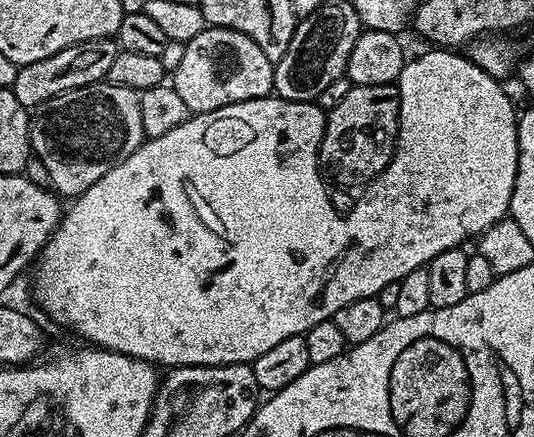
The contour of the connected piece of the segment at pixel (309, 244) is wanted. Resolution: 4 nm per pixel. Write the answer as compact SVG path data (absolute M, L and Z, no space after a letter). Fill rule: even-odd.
M444 47L429 48L429 53L424 53L421 57L416 57L405 64L404 69L400 73L398 82L400 96L400 113L399 113L399 133L396 137L395 153L388 161L380 173L375 174L371 178L370 184L363 190L364 194L360 197L360 202L343 217L340 213L332 213L332 201L328 198L329 186L321 176L320 172L320 144L323 141L324 125L326 113L320 109L316 113L304 113L304 101L287 101L285 97L277 97L269 95L259 97L258 99L250 99L242 103L234 103L226 107L218 107L209 113L198 113L190 115L186 119L186 123L178 123L178 127L174 127L174 131L166 131L166 135L161 137L150 137L145 140L143 145L139 145L131 155L129 155L122 163L124 169L124 201L95 201L92 195L84 195L79 199L73 200L72 205L67 206L66 212L60 218L60 226L55 229L44 248L40 250L38 260L35 262L34 270L36 269L36 297L40 300L40 305L57 321L60 325L65 325L68 329L73 329L80 337L85 337L85 342L91 343L93 346L109 349L115 353L121 353L127 357L137 357L143 361L151 361L157 367L179 367L182 365L247 365L258 359L258 355L266 355L266 351L270 351L270 347L275 347L277 343L282 343L282 339L290 339L291 337L302 337L310 331L310 327L314 327L323 321L332 320L332 315L335 310L347 307L348 304L354 303L358 299L366 299L367 297L379 298L383 285L394 283L399 278L410 275L410 271L422 269L429 265L434 259L434 255L438 255L447 249L459 249L465 243L467 237L472 239L479 238L481 233L485 233L490 226L498 223L504 217L509 216L511 207L511 196L514 192L515 176L518 174L518 131L517 118L518 109L512 106L512 101L508 98L508 93L503 89L501 82L491 77L486 71L479 69L472 60L467 56L459 57L459 52L449 51Z

